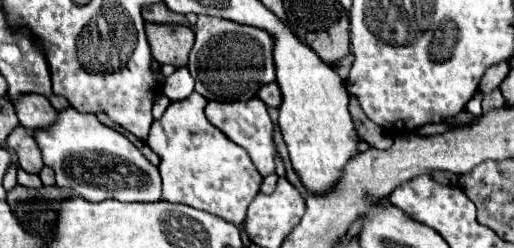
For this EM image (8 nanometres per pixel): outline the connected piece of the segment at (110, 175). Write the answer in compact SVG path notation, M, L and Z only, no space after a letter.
M67 106L59 110L53 126L45 126L33 132L33 138L43 154L45 166L55 170L57 186L73 188L81 198L89 202L101 202L107 198L115 198L121 202L155 202L161 200L161 178L157 166L149 164L149 160L119 132L107 128L97 120L95 114L81 114L75 108Z

